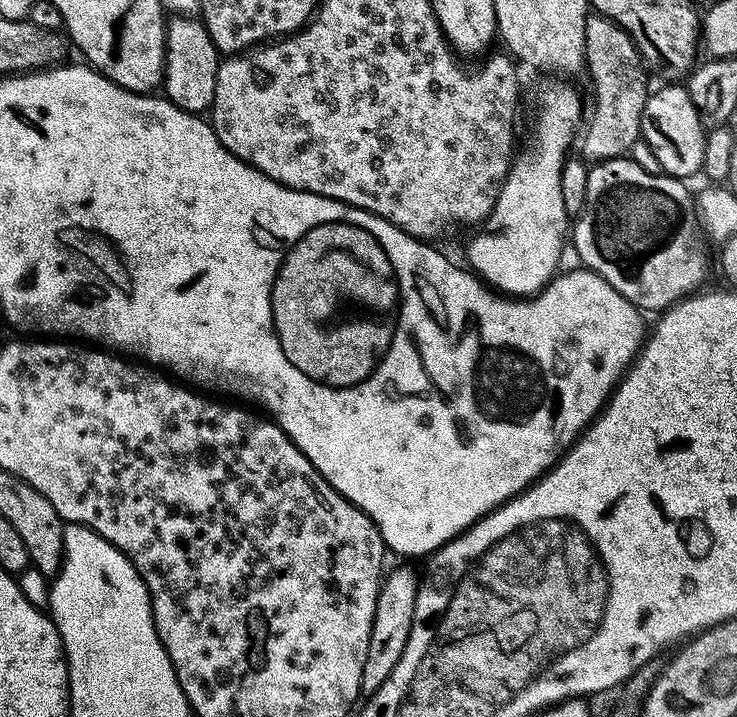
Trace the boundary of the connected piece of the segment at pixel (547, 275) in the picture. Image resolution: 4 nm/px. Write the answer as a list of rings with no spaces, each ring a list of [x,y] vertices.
[[[552,84],[549,88],[544,88],[540,92],[540,109],[536,112],[536,121],[532,124],[532,137],[528,140],[528,145],[524,148],[524,153],[517,155],[512,161],[512,169],[508,172],[506,182],[502,186],[502,190],[498,194],[498,202],[494,206],[494,210],[488,216],[488,219],[483,221],[482,228],[485,232],[480,232],[468,244],[468,261],[467,267],[475,272],[489,288],[509,297],[509,298],[531,298],[557,275],[559,266],[559,254],[562,253],[562,248],[566,243],[566,237],[570,232],[570,215],[563,205],[562,200],[562,182],[560,181],[560,172],[563,170],[565,161],[570,156],[568,147],[572,144],[572,135],[576,132],[576,127],[580,124],[580,96],[568,84]]]

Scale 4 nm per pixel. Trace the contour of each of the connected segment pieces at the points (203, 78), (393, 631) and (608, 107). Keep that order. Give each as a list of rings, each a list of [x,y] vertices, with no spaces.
[[[175,15],[167,21],[162,90],[165,97],[184,112],[202,114],[212,105],[221,59],[203,21],[194,19],[192,16]]]
[[[396,568],[390,572],[383,577],[380,586],[380,597],[376,600],[376,613],[370,630],[370,650],[366,650],[366,666],[362,666],[360,691],[365,697],[375,694],[394,666],[398,666],[398,658],[402,658],[404,653],[416,609],[417,573],[415,576],[408,568]]]
[[[589,14],[585,18],[585,67],[594,82],[596,100],[586,134],[582,140],[581,157],[588,164],[621,159],[641,139],[642,110],[650,95],[640,79],[641,70],[633,64],[639,59],[636,43],[610,18]]]

